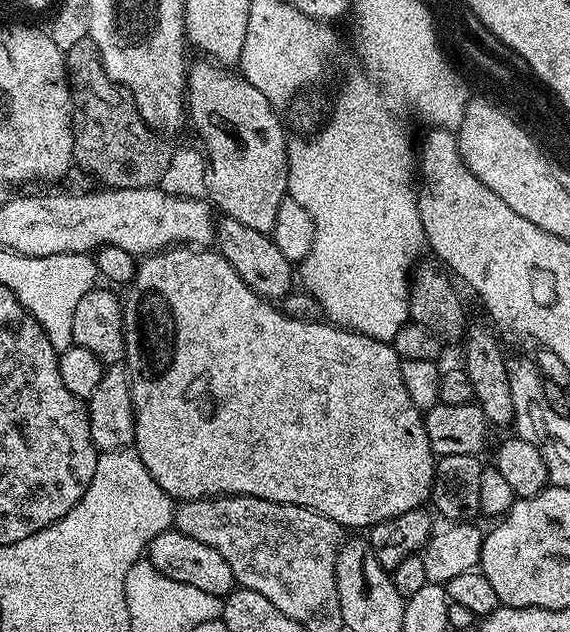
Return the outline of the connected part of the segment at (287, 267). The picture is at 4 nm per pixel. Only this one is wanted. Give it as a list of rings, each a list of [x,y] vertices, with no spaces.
[[[225,215],[217,218],[214,226],[214,241],[217,252],[221,253],[228,263],[232,263],[232,271],[256,291],[256,295],[265,297],[271,303],[281,302],[281,297],[296,285],[296,269],[288,259],[276,247],[273,236],[270,233],[255,231],[252,227],[244,227],[244,223],[236,223],[236,219]]]

